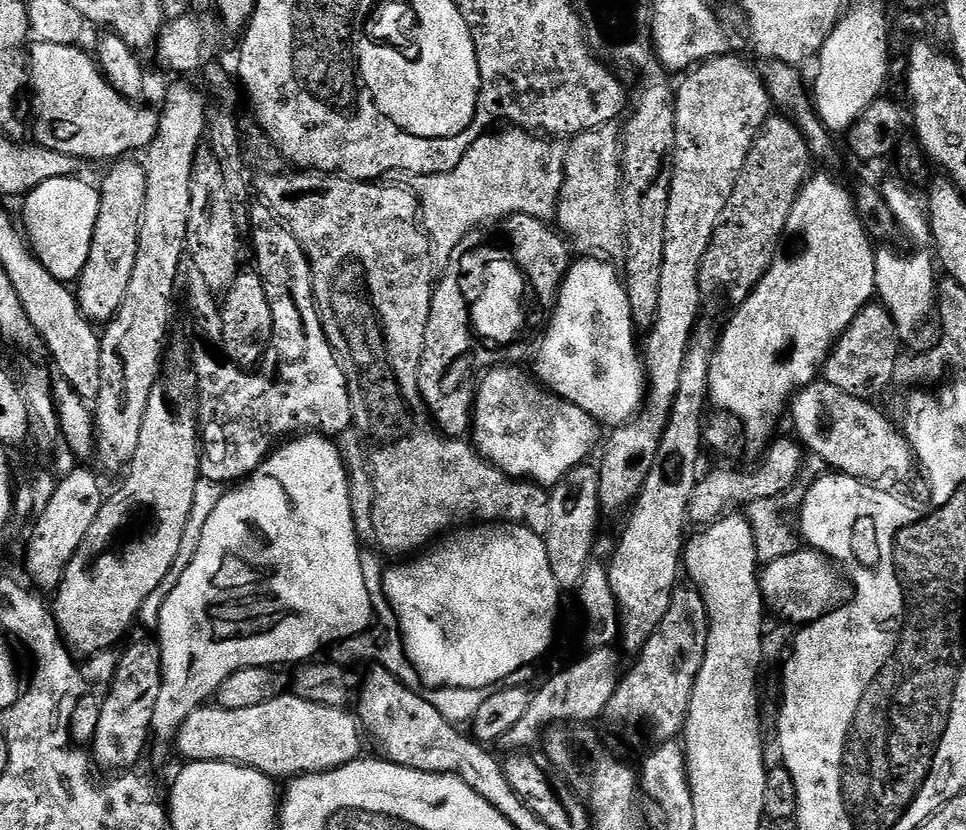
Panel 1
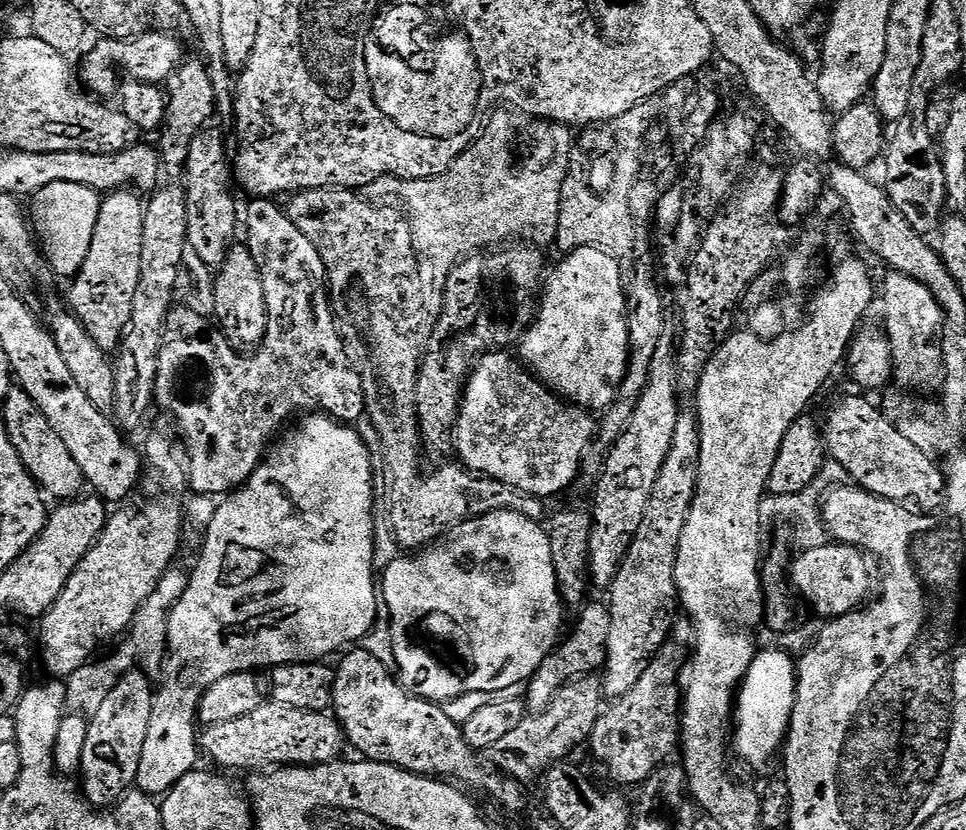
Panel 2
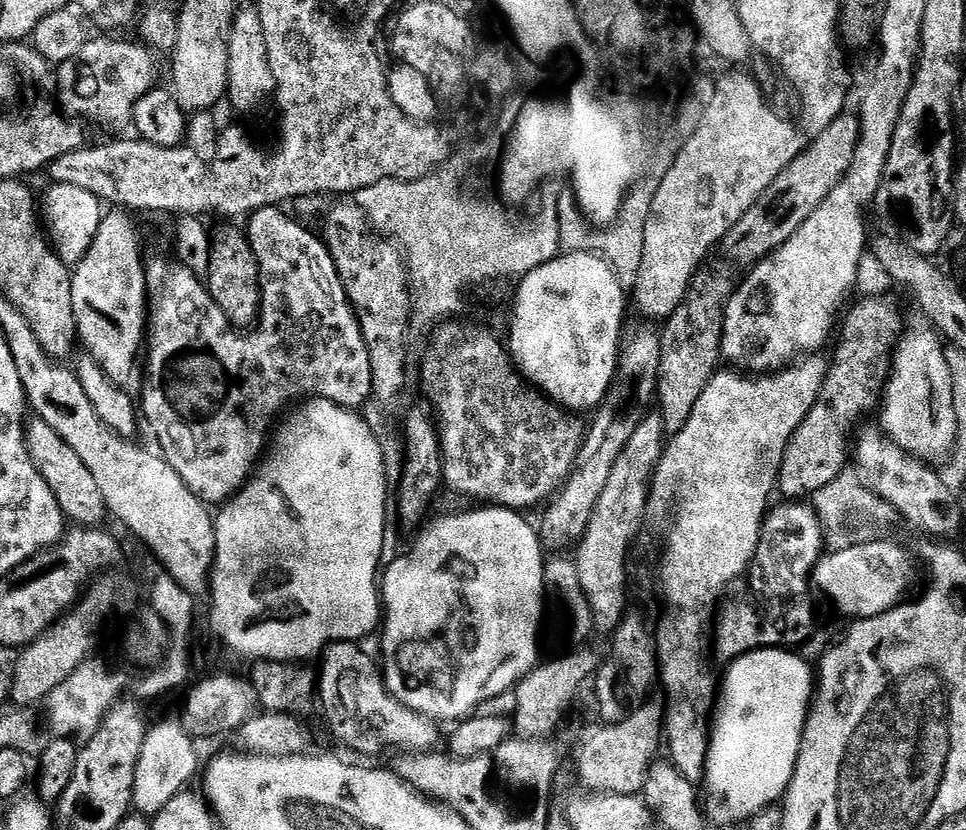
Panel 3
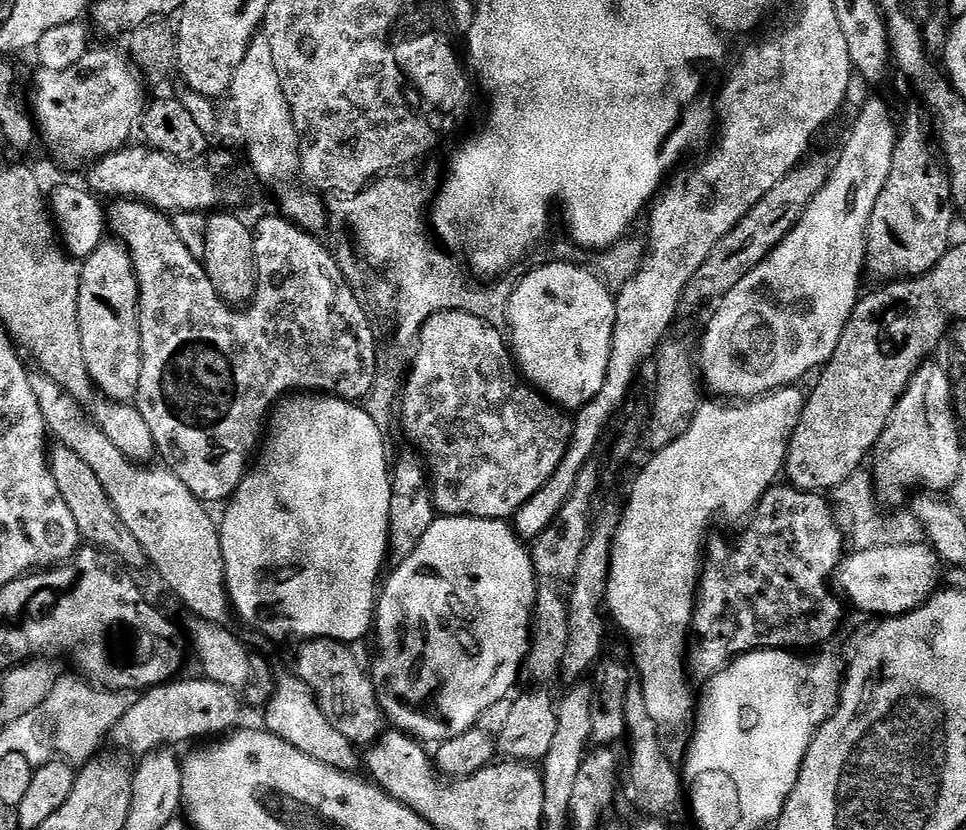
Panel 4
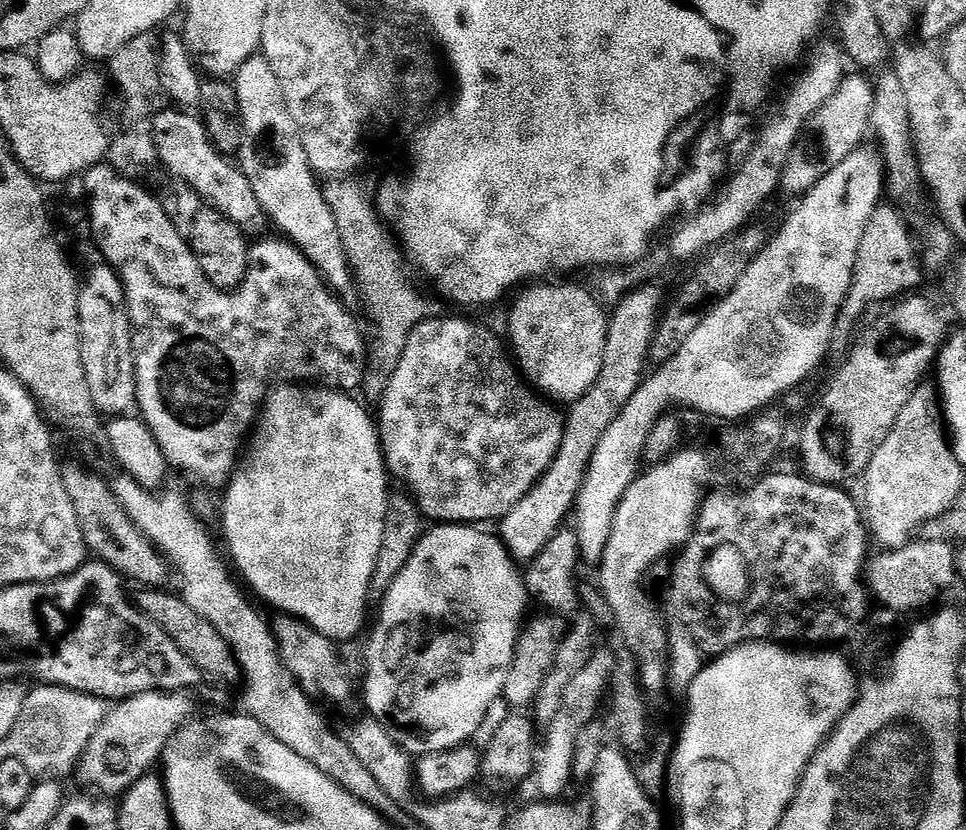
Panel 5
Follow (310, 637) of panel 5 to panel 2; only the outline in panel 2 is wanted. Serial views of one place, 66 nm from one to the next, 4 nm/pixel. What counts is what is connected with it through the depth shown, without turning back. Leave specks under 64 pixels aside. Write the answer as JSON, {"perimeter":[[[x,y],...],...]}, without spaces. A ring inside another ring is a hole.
{"perimeter":[[[364,646],[345,651],[339,657],[340,664],[335,665],[336,685],[332,691],[331,711],[345,741],[351,747],[353,744],[365,760],[393,764],[395,768],[414,772],[417,776],[461,780],[456,782],[469,784],[472,788],[485,788],[506,811],[522,811],[524,792],[518,781],[511,780],[516,778],[487,772],[480,765],[481,757],[476,749],[466,742],[463,727],[450,722],[441,705],[410,694],[398,682],[389,665],[387,668],[374,653],[360,647]]]}

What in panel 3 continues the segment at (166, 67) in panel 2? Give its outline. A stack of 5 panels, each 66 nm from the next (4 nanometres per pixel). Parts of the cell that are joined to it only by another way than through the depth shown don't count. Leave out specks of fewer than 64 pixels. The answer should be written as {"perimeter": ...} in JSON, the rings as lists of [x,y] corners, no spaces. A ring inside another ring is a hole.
{"perimeter":[[[88,39],[86,46],[82,46],[73,60],[62,62],[55,69],[56,88],[60,91],[59,107],[69,117],[79,118],[89,125],[128,128],[132,124],[135,103],[158,84],[153,49],[143,43],[135,43],[131,44],[128,40]]]}

